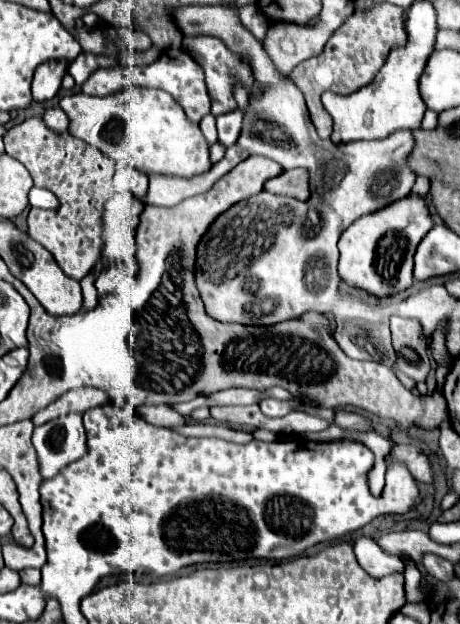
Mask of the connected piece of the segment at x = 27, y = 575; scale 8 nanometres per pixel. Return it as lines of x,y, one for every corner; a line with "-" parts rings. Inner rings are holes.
27,568
19,572
21,582
28,585
38,585
41,580
41,571
36,568

